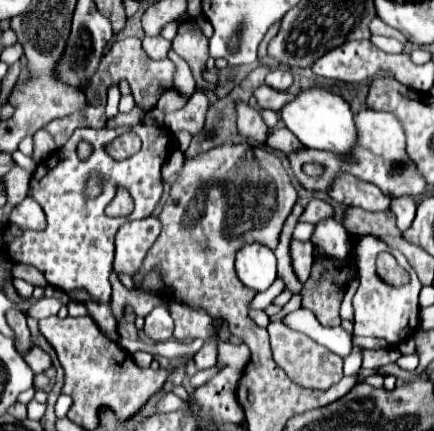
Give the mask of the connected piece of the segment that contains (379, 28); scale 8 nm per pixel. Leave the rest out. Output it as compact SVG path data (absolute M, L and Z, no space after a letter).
M374 18L374 20L370 22L370 32L372 32L372 34L390 36L390 38L398 38L400 42L408 42L408 40L406 40L406 36L404 36L400 30L396 30L396 28L392 28L392 26L384 24L380 18Z

